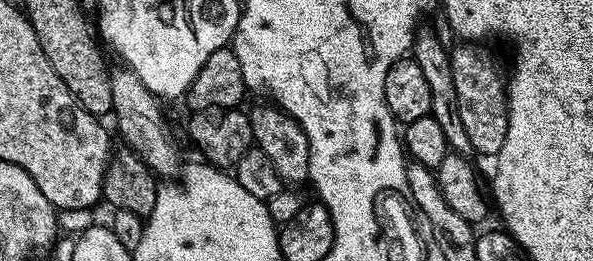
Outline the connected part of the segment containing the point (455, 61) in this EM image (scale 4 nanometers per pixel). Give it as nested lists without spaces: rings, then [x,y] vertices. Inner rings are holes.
[[[457,45],[451,51],[451,73],[455,77],[455,97],[459,118],[463,120],[463,129],[467,129],[467,141],[471,141],[476,154],[495,157],[507,141],[509,124],[509,96],[507,79],[497,68],[491,56],[480,51],[477,45]]]

